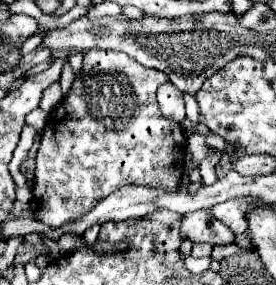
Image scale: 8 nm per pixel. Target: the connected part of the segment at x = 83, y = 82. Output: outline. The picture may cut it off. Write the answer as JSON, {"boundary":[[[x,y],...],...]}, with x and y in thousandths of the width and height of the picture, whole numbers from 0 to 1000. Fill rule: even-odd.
{"boundary":[[[330,172],[308,186],[301,242],[272,270],[264,312],[250,319],[243,347],[192,382],[152,463],[112,698],[112,733],[134,775],[214,804],[250,775],[279,775],[366,698],[467,642],[641,670],[670,586],[678,488],[656,439],[591,411],[576,389],[562,319],[605,284],[612,270],[598,256],[518,235],[453,186],[366,172]]]}

